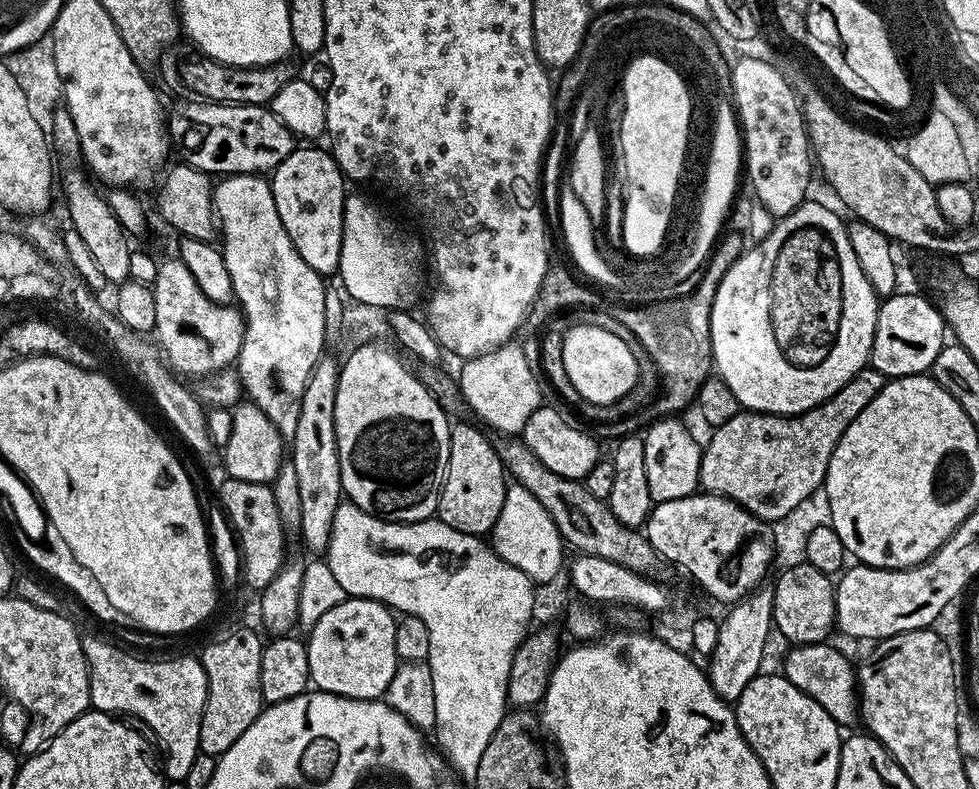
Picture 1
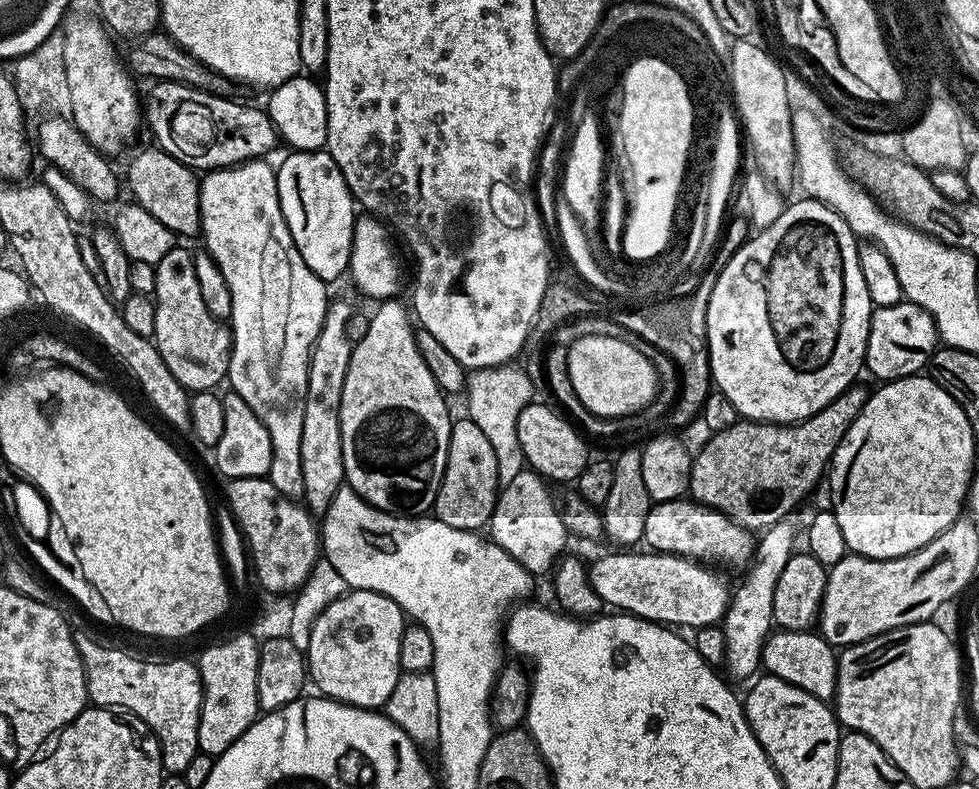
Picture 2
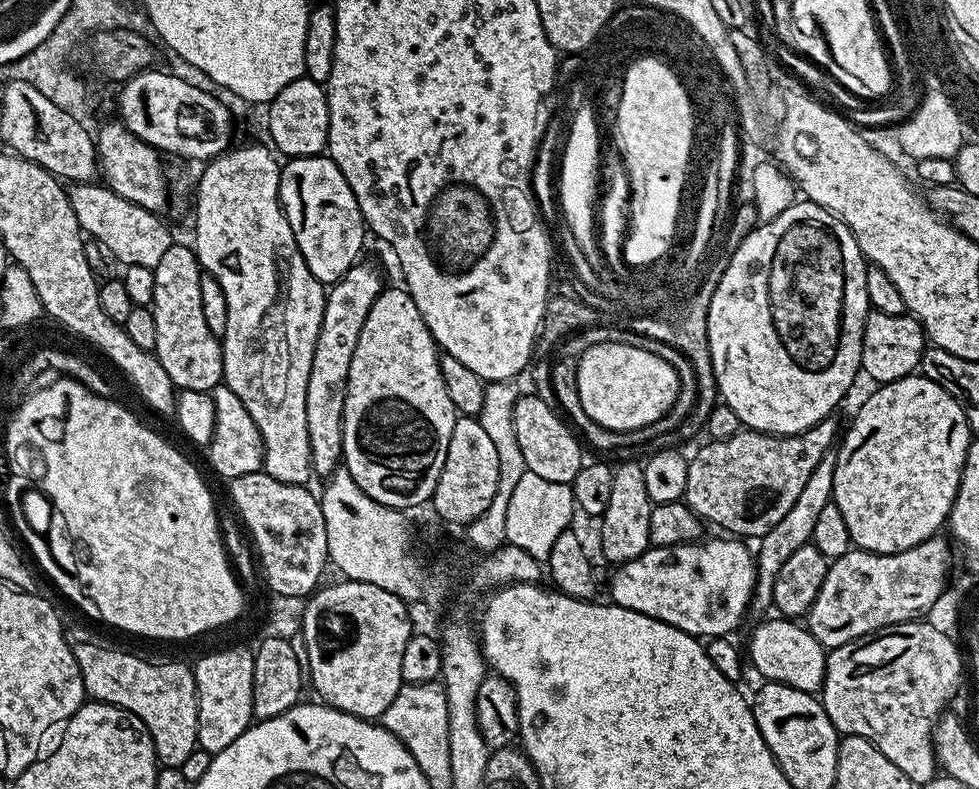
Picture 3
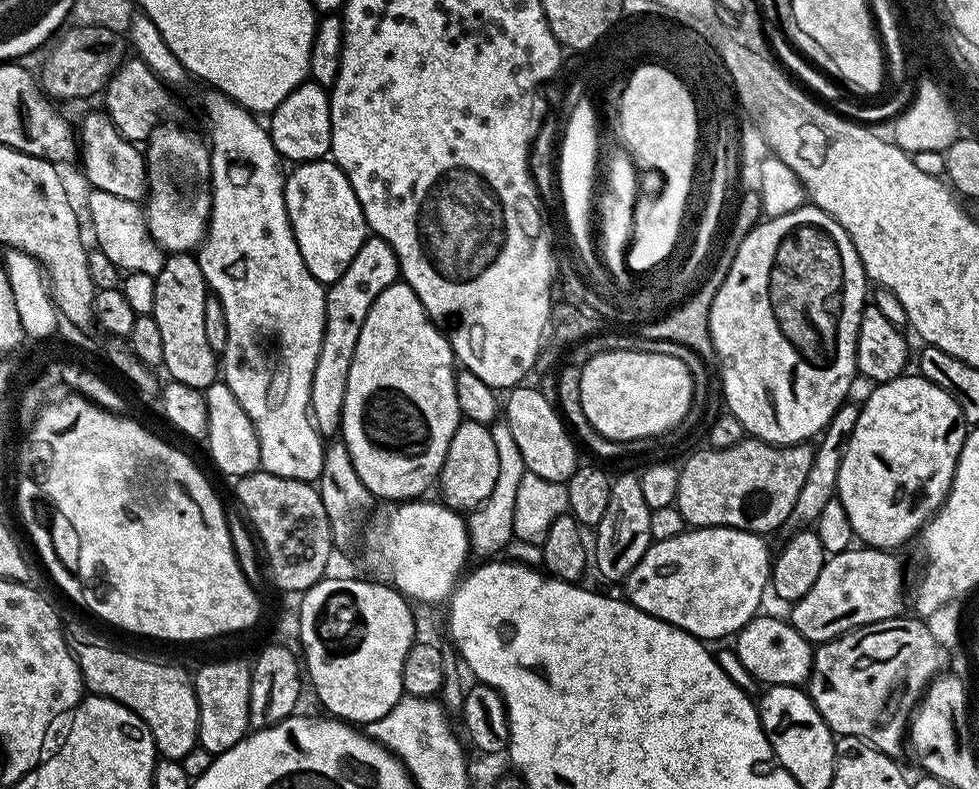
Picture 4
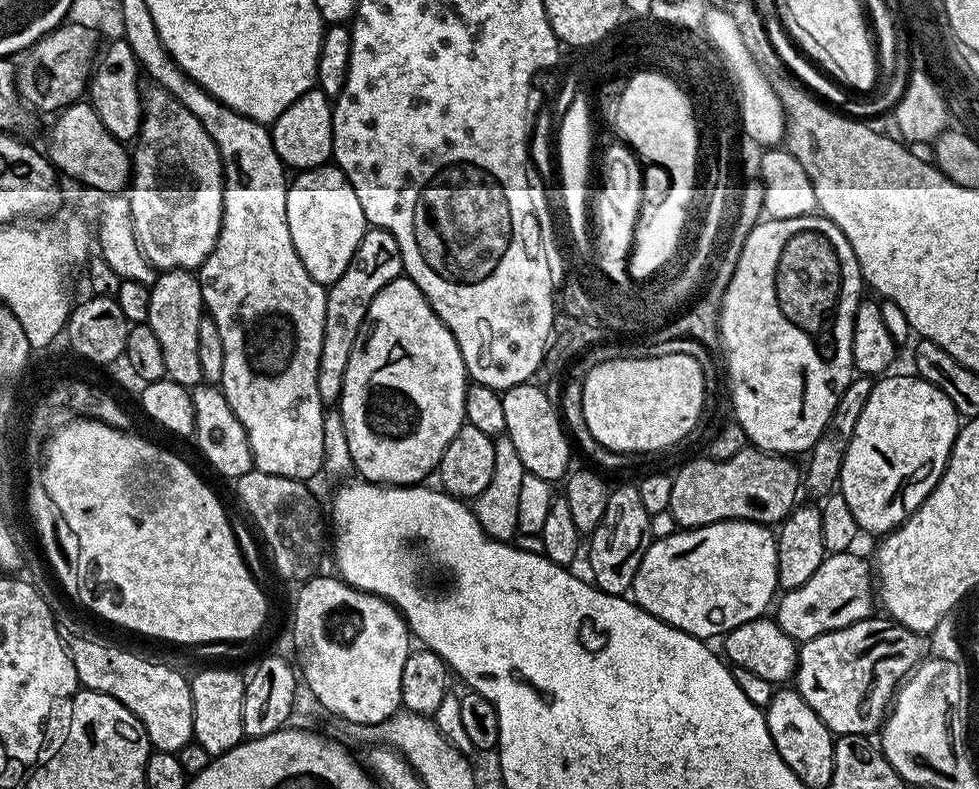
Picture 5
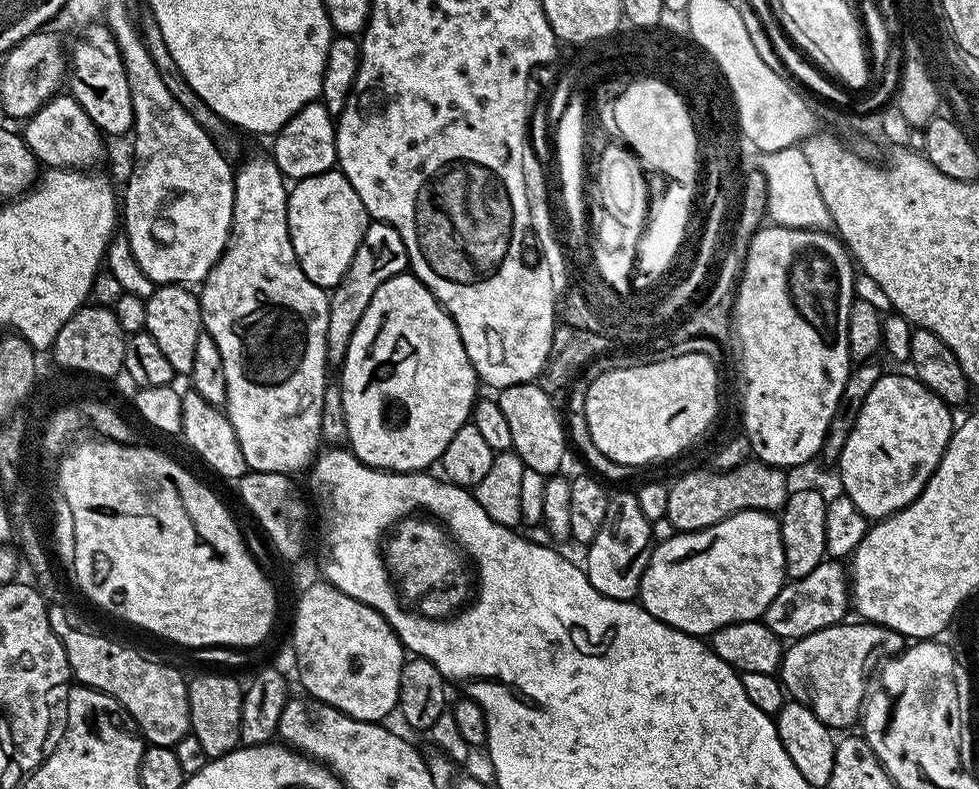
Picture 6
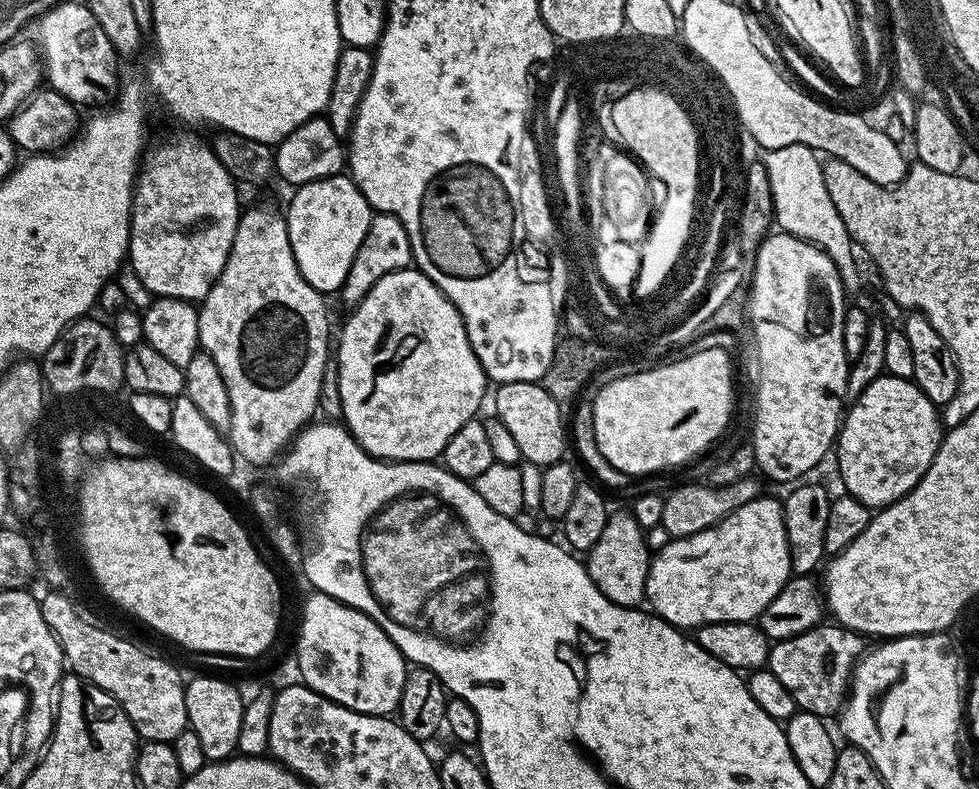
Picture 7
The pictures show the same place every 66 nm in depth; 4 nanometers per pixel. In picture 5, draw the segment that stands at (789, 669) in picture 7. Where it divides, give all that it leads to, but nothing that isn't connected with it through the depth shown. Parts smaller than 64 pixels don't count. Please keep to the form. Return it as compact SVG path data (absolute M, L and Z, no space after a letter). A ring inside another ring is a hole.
M891 618L876 619L859 620L842 630L818 634L818 638L810 638L799 645L796 654L795 691L799 692L810 710L814 710L814 714L818 714L818 718L822 718L822 722L836 736L867 737L872 734L868 732L875 733L886 719L886 709L891 705L901 679L896 668L911 670L929 655L929 645L921 633L902 628Z

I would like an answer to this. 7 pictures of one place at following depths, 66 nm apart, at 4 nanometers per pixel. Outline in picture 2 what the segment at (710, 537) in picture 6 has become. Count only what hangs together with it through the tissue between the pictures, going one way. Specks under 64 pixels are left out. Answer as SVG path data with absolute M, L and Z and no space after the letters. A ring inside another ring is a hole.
M616 550L613 556L600 556L591 561L590 586L594 586L601 602L612 607L609 609L689 630L710 628L723 621L730 603L730 584L728 588L727 582L716 573L719 571L699 560L687 560L685 556L651 550L643 556L636 551L640 550Z

